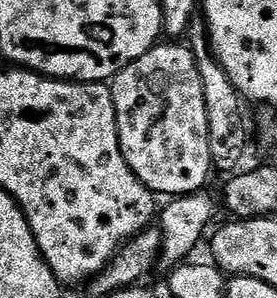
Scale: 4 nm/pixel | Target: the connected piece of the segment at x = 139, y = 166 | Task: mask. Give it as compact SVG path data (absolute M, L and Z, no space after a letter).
M159 42L140 58L121 68L109 81L112 102L116 110L116 126L124 162L140 178L145 188L159 197L177 198L203 191L212 173L208 146L208 119L204 106L204 86L194 54L182 42Z

